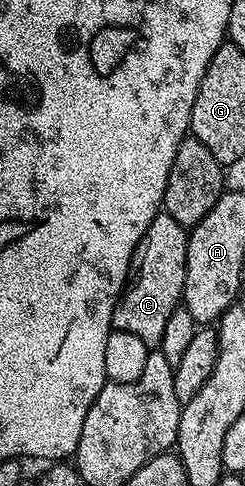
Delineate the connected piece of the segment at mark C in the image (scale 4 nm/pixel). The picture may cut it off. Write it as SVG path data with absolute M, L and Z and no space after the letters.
M160 212L152 220L152 224L148 224L140 246L136 273L129 279L121 298L114 306L112 327L135 334L144 344L154 348L161 343L168 319L172 317L172 312L180 309L182 302L188 260L187 227L177 223L170 214Z

